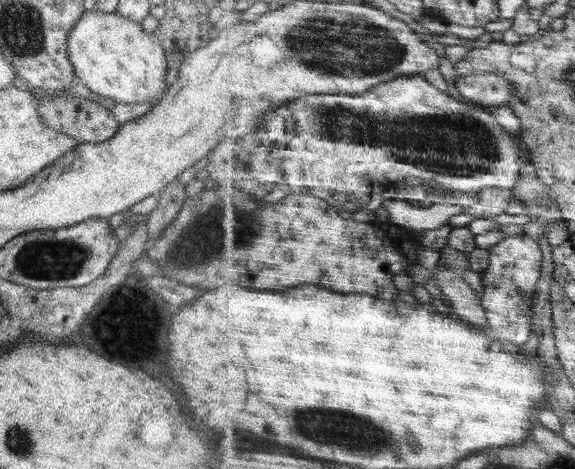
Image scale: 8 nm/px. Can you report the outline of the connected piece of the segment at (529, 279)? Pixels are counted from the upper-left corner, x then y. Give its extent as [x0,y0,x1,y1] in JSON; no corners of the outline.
[482,234,545,297]

